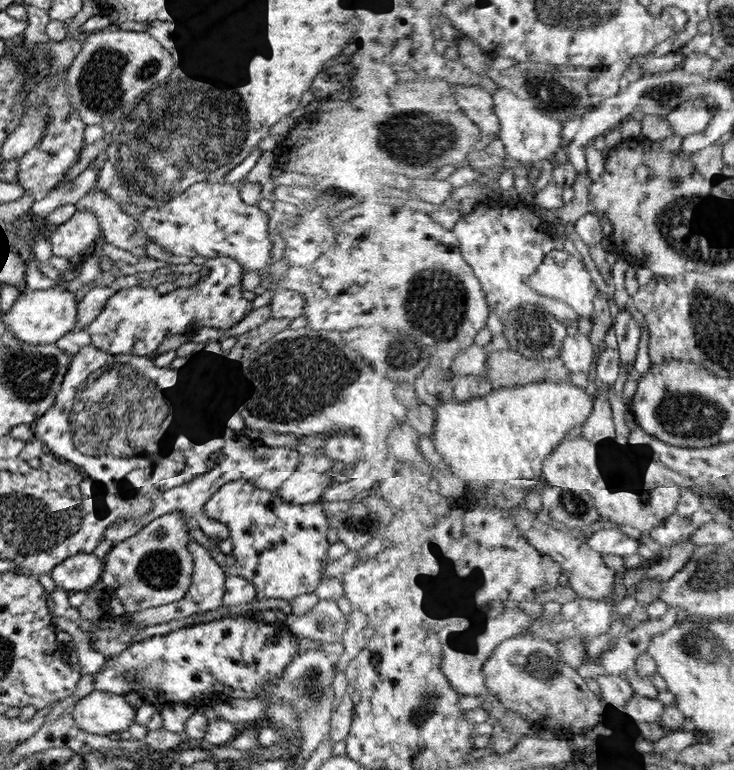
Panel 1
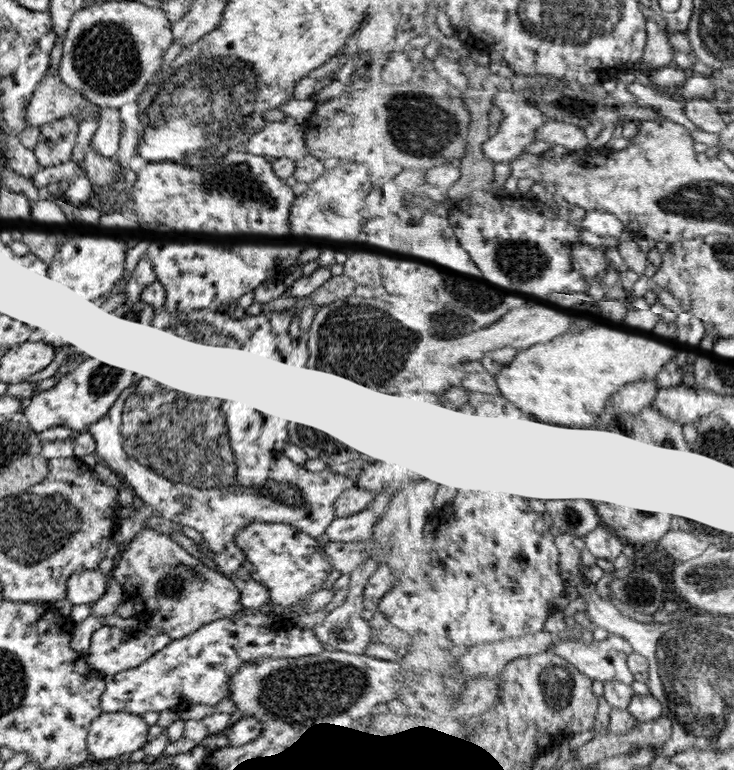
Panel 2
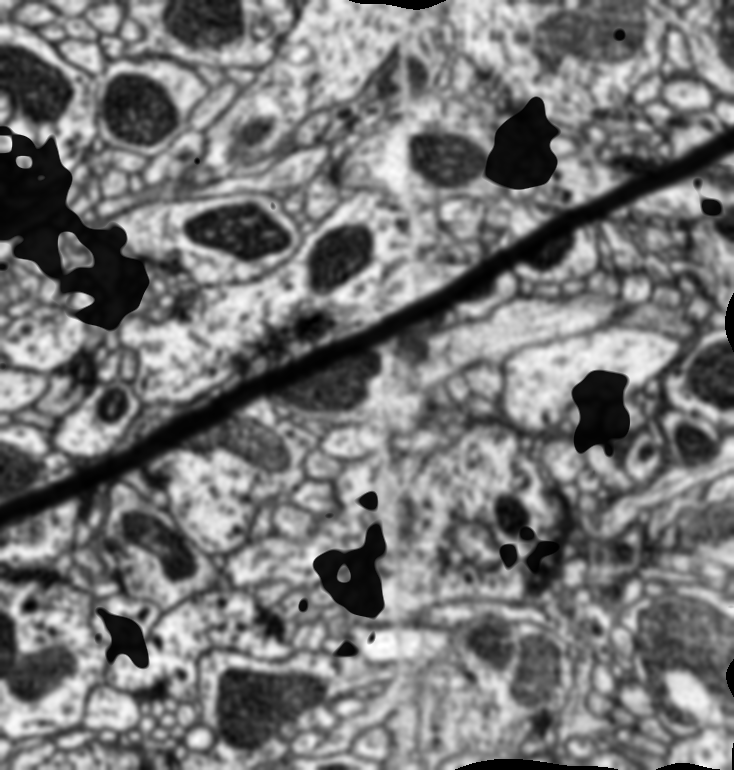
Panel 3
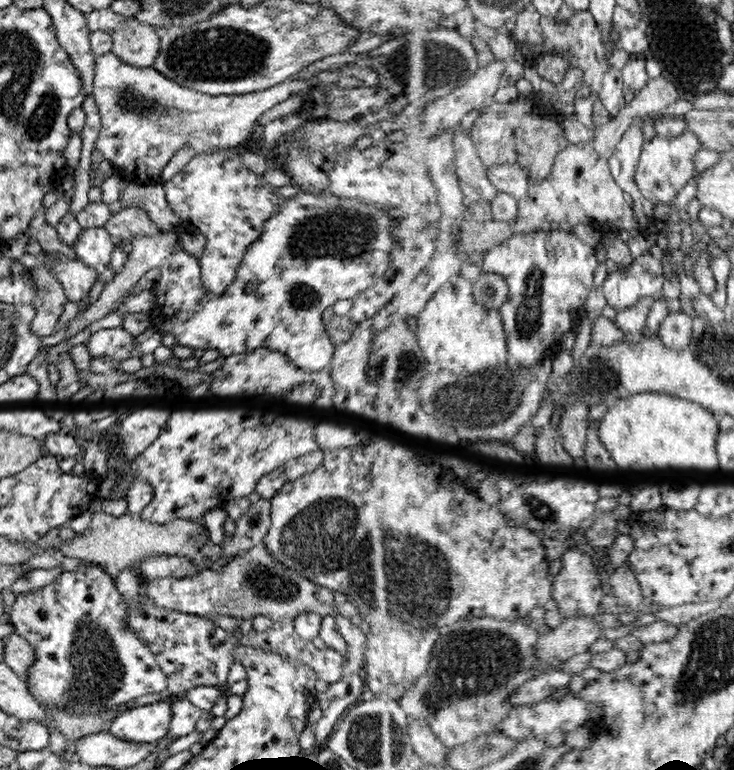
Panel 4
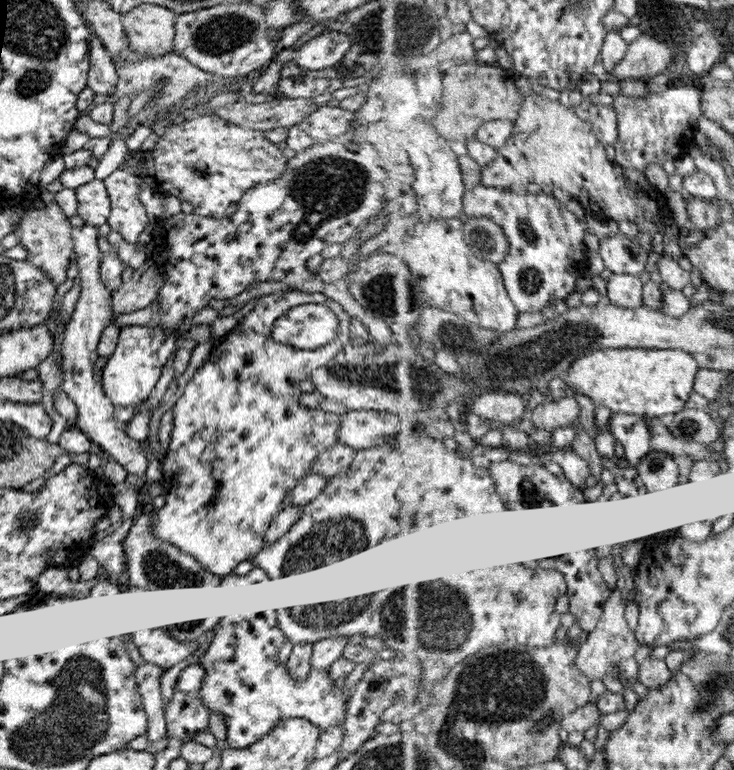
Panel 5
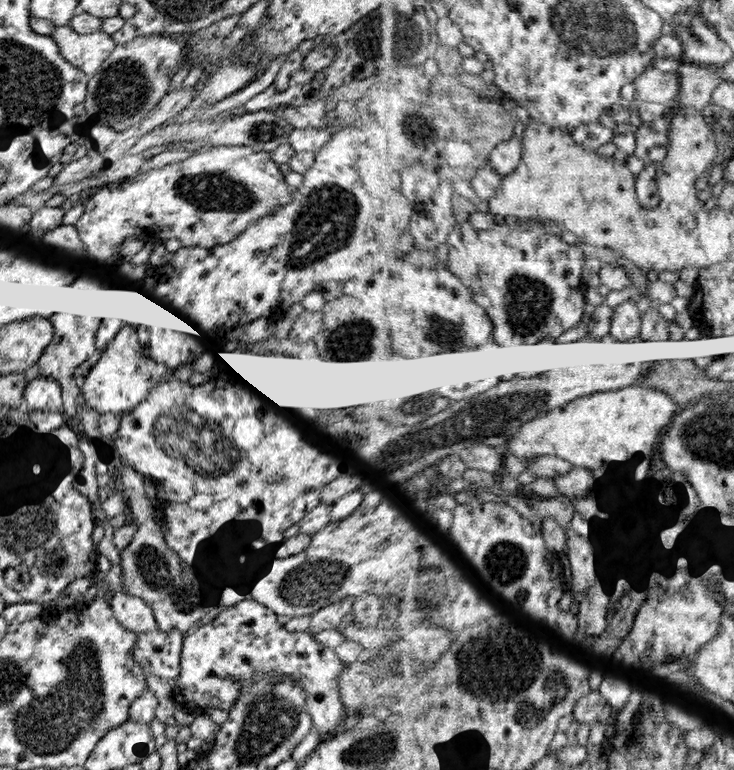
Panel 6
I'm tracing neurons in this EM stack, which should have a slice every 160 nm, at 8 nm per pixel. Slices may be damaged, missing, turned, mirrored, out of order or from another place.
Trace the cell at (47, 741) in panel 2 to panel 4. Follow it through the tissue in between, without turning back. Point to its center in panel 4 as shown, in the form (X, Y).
(87, 660)

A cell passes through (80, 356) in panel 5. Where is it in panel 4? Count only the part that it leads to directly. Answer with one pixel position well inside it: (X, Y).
(76, 280)

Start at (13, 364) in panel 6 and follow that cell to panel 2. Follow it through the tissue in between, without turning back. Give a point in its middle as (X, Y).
(23, 360)

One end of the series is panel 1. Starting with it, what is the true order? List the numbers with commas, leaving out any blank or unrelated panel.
1, 2, 3, 6, 5, 4

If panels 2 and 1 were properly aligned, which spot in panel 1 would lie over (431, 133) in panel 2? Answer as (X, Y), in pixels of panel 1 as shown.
(431, 145)

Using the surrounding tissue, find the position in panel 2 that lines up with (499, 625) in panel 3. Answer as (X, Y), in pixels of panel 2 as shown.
(525, 658)

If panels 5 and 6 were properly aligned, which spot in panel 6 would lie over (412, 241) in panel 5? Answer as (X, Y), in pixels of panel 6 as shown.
(398, 293)

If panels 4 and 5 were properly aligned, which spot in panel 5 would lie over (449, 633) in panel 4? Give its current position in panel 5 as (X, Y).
(481, 659)

